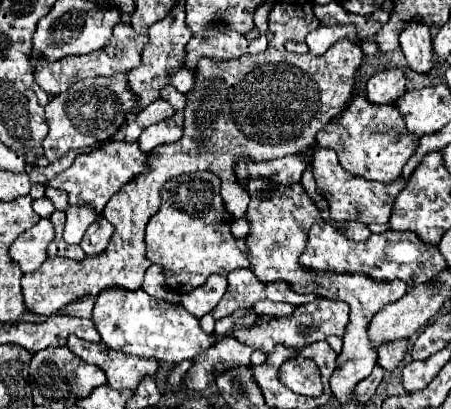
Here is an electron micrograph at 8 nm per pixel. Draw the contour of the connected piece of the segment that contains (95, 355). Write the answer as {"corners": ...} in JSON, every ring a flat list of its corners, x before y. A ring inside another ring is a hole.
{"corners":[[69,335,67,347,79,355,85,363,93,363,101,367,109,379,113,389,131,389,135,391,139,381,145,375,157,375,157,361,155,359,131,359,131,355,123,355,119,351,107,351,103,343,89,343,79,339,77,335]]}

